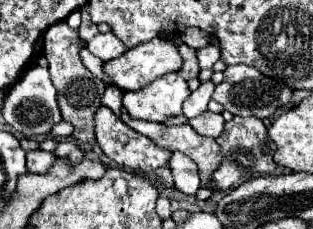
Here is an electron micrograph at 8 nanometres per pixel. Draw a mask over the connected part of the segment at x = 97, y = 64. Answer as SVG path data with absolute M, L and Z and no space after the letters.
M83 48L81 50L81 58L83 58L83 64L85 64L85 68L87 70L91 70L91 74L95 76L95 78L99 78L105 86L115 86L111 80L107 80L107 76L105 76L105 72L103 72L103 66L105 66L105 62L101 60L101 58L97 58L97 56L93 56L87 48Z

